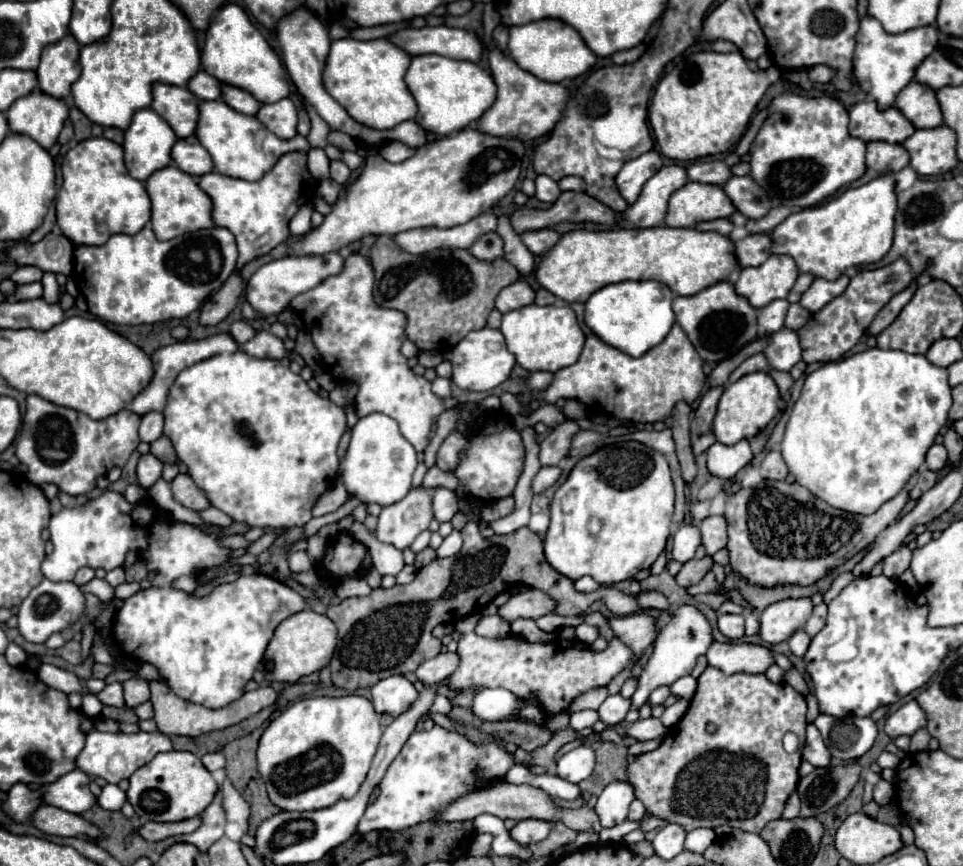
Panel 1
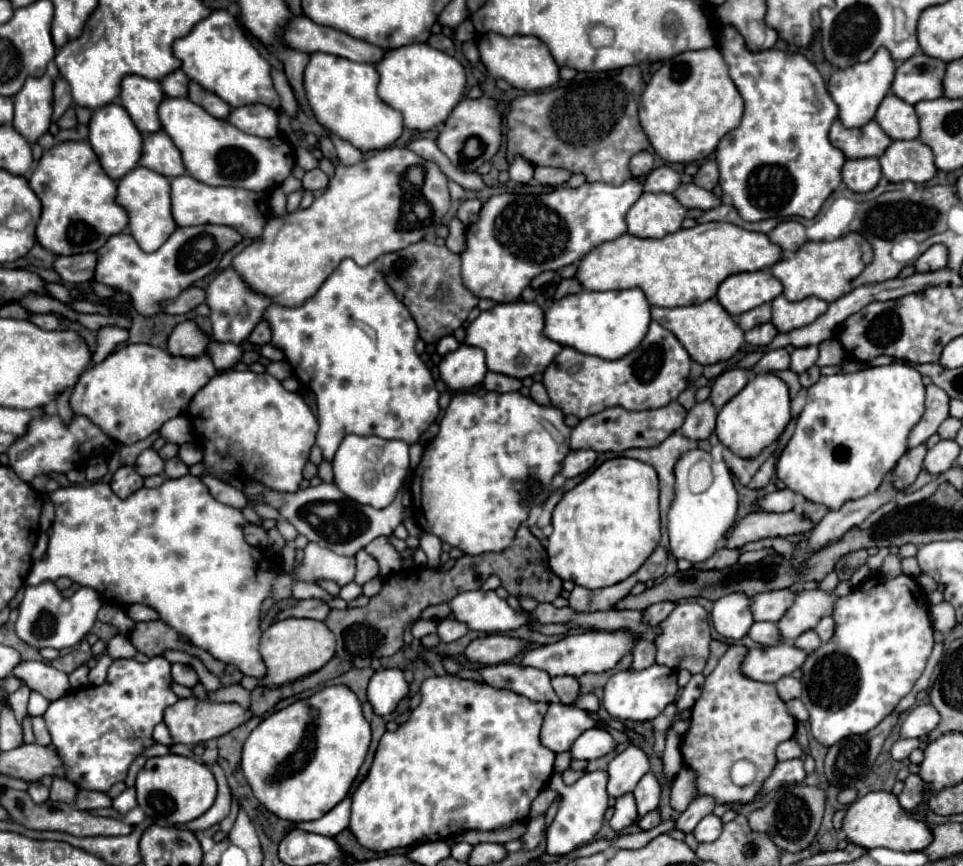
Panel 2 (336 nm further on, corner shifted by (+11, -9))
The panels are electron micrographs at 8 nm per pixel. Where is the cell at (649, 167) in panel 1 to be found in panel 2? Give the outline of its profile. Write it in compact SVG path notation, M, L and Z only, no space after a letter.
M640 151L630 159L630 173L632 177L644 177L652 171L652 165L654 165L652 155L648 151Z

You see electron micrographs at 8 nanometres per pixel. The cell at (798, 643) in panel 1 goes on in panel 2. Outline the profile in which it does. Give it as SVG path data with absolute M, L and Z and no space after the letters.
M806 631L806 633L802 633L798 639L794 639L794 647L798 647L798 649L802 649L802 651L806 651L806 653L812 653L814 649L818 649L820 647L820 637L814 633L814 631Z

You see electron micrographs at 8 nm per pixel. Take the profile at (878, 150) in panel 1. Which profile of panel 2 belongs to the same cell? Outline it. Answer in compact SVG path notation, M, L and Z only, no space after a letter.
M848 159L842 167L842 179L850 191L872 191L882 177L878 159Z

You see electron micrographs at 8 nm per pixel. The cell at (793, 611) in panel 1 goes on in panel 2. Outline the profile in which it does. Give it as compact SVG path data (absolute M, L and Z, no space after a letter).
M812 589L796 593L792 607L784 613L784 617L776 623L780 637L784 643L792 643L804 631L810 631L820 621L820 615L830 615L836 597L832 593Z

